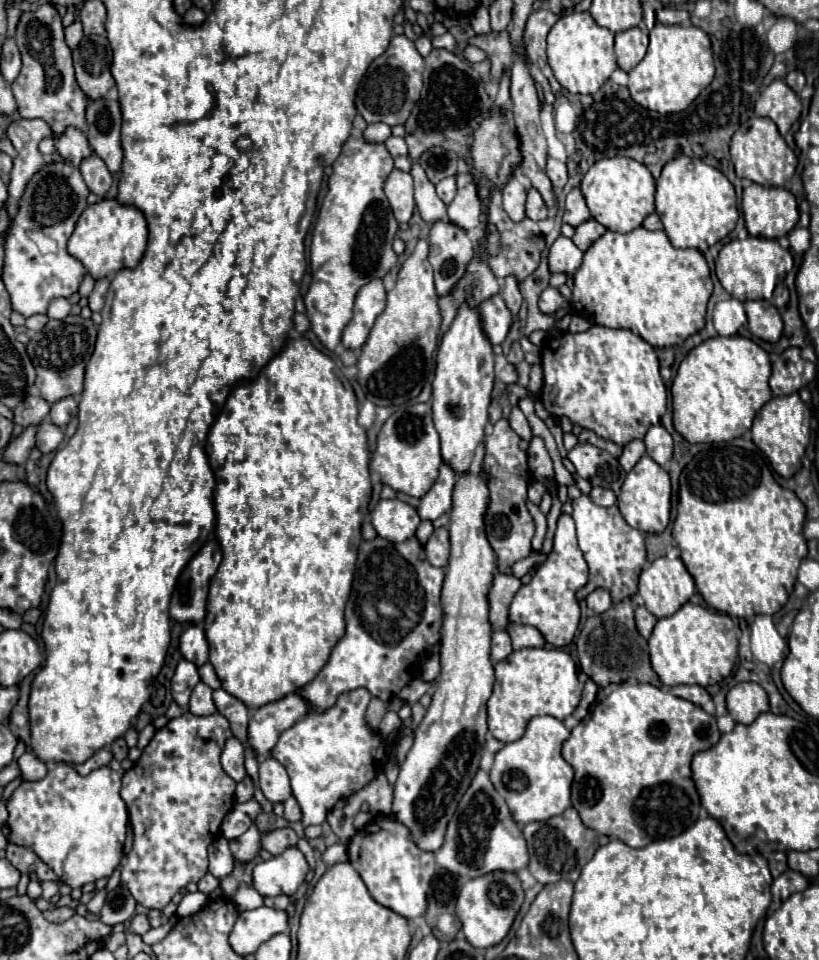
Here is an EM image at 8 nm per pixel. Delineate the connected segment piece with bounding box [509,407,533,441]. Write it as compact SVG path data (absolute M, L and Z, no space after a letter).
M513 407L513 409L511 409L509 423L511 423L513 431L515 431L515 433L517 433L521 439L525 439L525 441L531 441L533 433L531 433L531 429L529 429L529 423L527 423L527 419L525 419L525 415L523 415L523 411L521 411L519 407Z

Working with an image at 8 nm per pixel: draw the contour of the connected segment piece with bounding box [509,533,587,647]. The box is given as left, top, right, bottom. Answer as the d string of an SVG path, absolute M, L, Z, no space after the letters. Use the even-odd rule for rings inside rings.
M555 533L553 549L547 557L547 563L541 565L531 583L523 585L511 607L509 607L509 621L517 625L531 625L541 631L545 641L553 647L569 645L575 637L577 625L579 625L579 601L575 597L577 589L581 589L587 583L587 563L583 559L583 553L577 545L577 537L565 537L565 533Z

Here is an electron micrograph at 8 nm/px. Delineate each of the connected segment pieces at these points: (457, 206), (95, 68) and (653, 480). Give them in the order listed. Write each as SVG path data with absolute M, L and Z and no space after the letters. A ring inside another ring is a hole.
M469 171L457 173L457 197L447 207L447 217L451 223L463 227L465 231L479 227L483 215L483 199L479 197L479 185Z
M89 35L83 37L77 49L73 51L73 67L79 87L91 97L103 97L115 81L111 77L111 47L107 37L103 35Z
M643 455L639 459L639 463L629 471L629 475L621 487L621 495L617 497L617 505L621 509L621 515L633 529L637 529L641 533L663 533L669 523L669 509L671 509L669 473L663 467L655 465L655 461L651 461L651 457Z

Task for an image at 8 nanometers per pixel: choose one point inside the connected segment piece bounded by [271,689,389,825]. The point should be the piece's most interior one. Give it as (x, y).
(327, 755)

